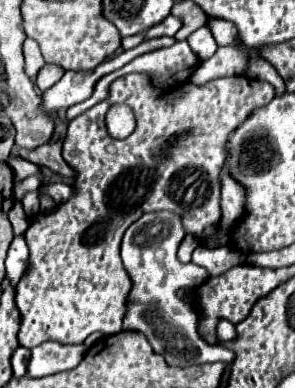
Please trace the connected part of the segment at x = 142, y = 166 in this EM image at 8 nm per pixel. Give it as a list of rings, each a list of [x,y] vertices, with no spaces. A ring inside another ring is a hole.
[[[129,73],[115,79],[109,85],[109,99],[103,99],[83,115],[75,117],[67,125],[67,139],[63,141],[63,159],[77,171],[75,195],[55,207],[47,215],[31,219],[27,229],[29,245],[29,271],[17,283],[17,307],[21,311],[19,343],[27,349],[45,341],[57,341],[65,345],[83,343],[87,335],[99,331],[111,335],[121,331],[121,319],[125,315],[127,295],[131,279],[127,275],[120,256],[123,229],[135,223],[143,213],[169,209],[181,217],[185,233],[200,241],[213,241],[213,235],[221,219],[221,169],[227,159],[229,135],[261,105],[267,105],[275,97],[273,85],[249,79],[249,77],[221,77],[205,85],[185,85],[179,99],[159,95],[149,87],[147,75]],[[111,105],[127,105],[135,113],[135,131],[127,139],[113,139],[105,127],[105,115]]]

